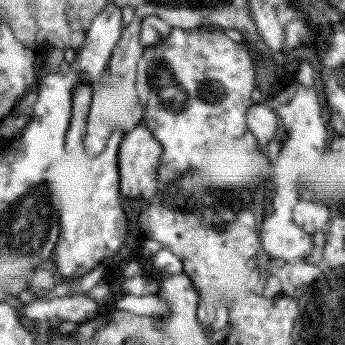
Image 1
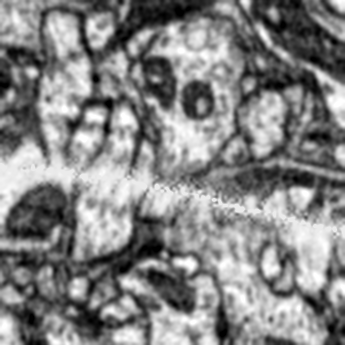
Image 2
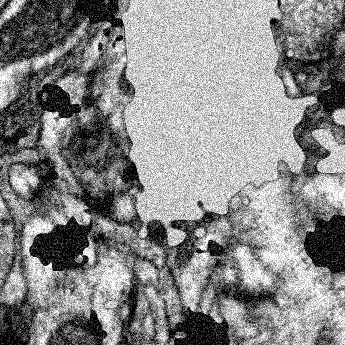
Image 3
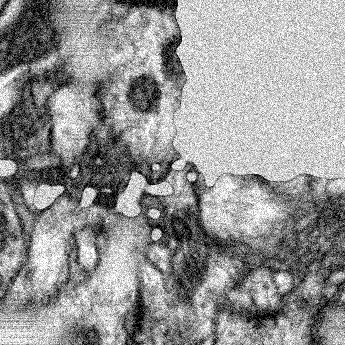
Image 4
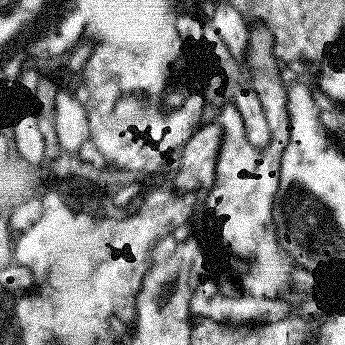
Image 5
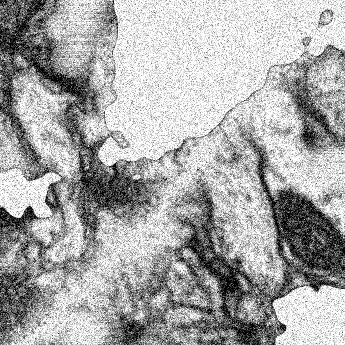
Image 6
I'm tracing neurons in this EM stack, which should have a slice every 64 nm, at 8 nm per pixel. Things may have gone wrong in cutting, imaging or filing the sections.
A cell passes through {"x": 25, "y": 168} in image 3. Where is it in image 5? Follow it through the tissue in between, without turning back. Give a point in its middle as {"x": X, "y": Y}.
{"x": 25, "y": 217}

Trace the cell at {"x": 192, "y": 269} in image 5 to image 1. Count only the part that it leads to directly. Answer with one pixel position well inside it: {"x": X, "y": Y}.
{"x": 185, "y": 330}

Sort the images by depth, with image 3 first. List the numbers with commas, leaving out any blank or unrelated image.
3, 4, 2, 5, 1, 6

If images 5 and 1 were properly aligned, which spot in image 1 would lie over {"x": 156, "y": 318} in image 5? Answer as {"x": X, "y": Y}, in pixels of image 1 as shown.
{"x": 183, "y": 310}

